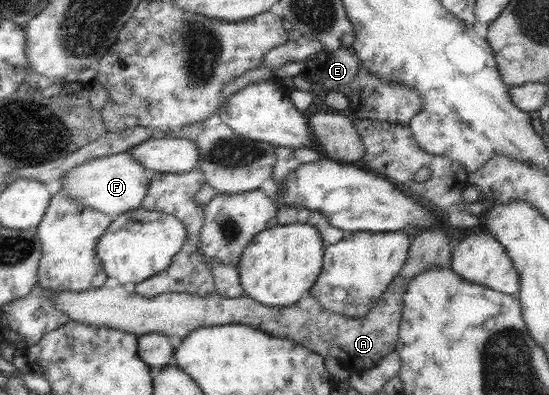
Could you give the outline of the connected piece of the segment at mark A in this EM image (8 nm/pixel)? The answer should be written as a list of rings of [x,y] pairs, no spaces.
[[[430,228],[414,233],[406,263],[393,282],[386,288],[371,310],[362,317],[346,317],[325,310],[308,292],[290,307],[271,308],[243,295],[225,298],[217,293],[211,296],[193,296],[184,293],[166,293],[153,298],[139,296],[128,286],[102,286],[84,292],[56,293],[53,306],[68,315],[68,320],[87,326],[106,326],[122,330],[136,337],[144,334],[164,334],[176,348],[196,328],[242,324],[266,332],[274,337],[292,340],[320,356],[334,356],[345,367],[361,372],[374,368],[387,354],[395,351],[399,338],[403,297],[407,285],[422,272],[449,267],[454,242],[445,230]]]

